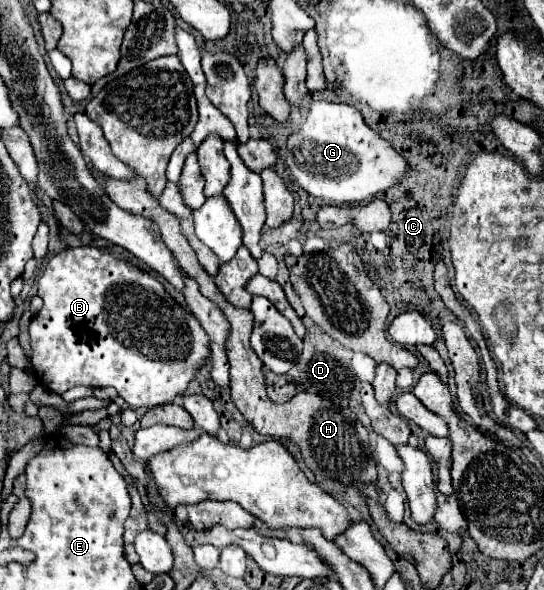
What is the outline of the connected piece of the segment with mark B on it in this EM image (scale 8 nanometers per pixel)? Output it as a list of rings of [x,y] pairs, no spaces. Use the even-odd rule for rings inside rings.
[[[79,246],[79,248],[67,248],[59,254],[55,254],[39,282],[37,282],[37,288],[39,288],[39,296],[43,298],[43,308],[39,314],[33,316],[31,324],[29,324],[29,334],[31,334],[31,348],[33,348],[33,370],[35,370],[35,376],[39,380],[39,384],[43,384],[45,388],[57,392],[57,394],[63,394],[67,392],[69,388],[75,388],[75,386],[91,386],[91,388],[105,388],[105,386],[113,386],[117,390],[117,394],[131,406],[131,408],[139,408],[139,406],[157,406],[157,404],[165,404],[165,402],[171,402],[175,396],[183,394],[187,384],[193,380],[195,372],[205,364],[209,362],[209,348],[207,348],[207,334],[199,328],[199,322],[185,310],[181,308],[163,288],[163,284],[147,274],[145,270],[137,268],[135,264],[127,262],[127,260],[121,260],[117,256],[113,256],[111,252],[103,252],[95,246]]]

